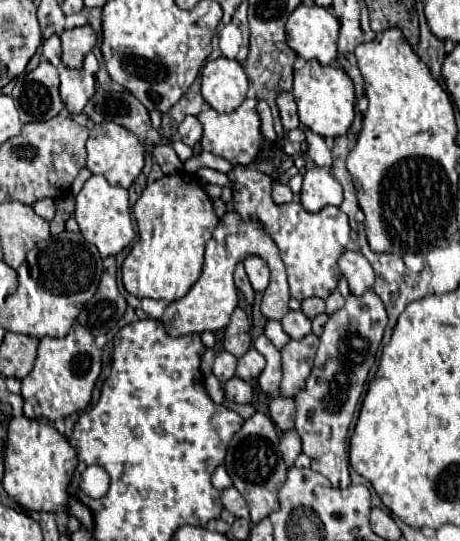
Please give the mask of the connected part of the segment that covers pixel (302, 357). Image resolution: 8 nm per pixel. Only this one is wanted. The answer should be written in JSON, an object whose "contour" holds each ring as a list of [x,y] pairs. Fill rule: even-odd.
{"contour":[[[310,333],[304,339],[290,341],[282,347],[282,383],[280,393],[282,395],[296,395],[298,389],[302,389],[304,379],[310,375],[314,355],[318,349],[318,335]]]}

